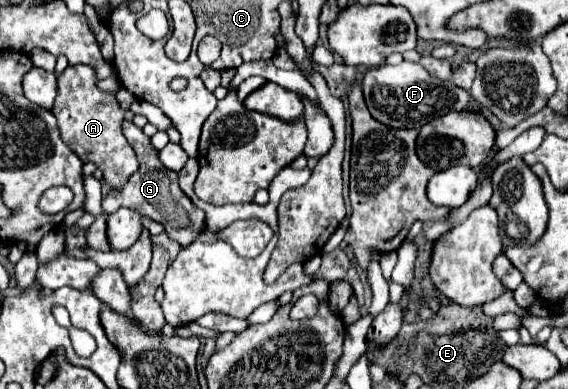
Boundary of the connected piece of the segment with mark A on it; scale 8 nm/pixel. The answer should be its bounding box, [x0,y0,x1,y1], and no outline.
[52,65,138,189]

